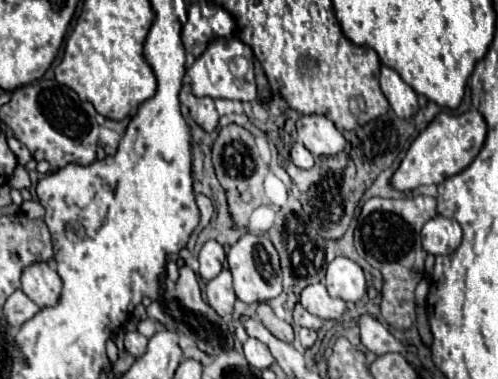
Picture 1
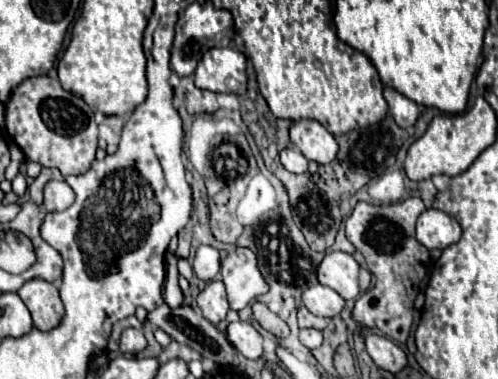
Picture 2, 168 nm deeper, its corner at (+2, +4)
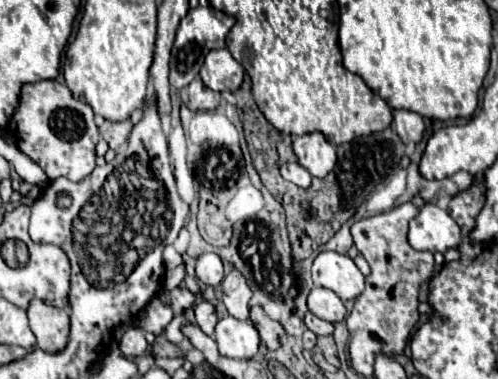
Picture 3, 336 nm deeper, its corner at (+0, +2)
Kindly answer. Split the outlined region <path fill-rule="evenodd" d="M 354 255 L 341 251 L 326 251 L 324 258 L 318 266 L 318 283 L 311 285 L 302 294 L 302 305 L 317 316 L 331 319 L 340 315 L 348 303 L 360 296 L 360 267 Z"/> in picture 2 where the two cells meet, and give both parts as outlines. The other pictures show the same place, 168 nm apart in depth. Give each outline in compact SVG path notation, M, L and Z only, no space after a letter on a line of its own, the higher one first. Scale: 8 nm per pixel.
M326 251L318 266L318 283L333 288L347 303L360 296L360 267L354 255L341 251Z
M317 283L304 290L302 305L305 305L307 310L317 316L331 319L340 315L344 307L348 306L348 303L333 288Z

